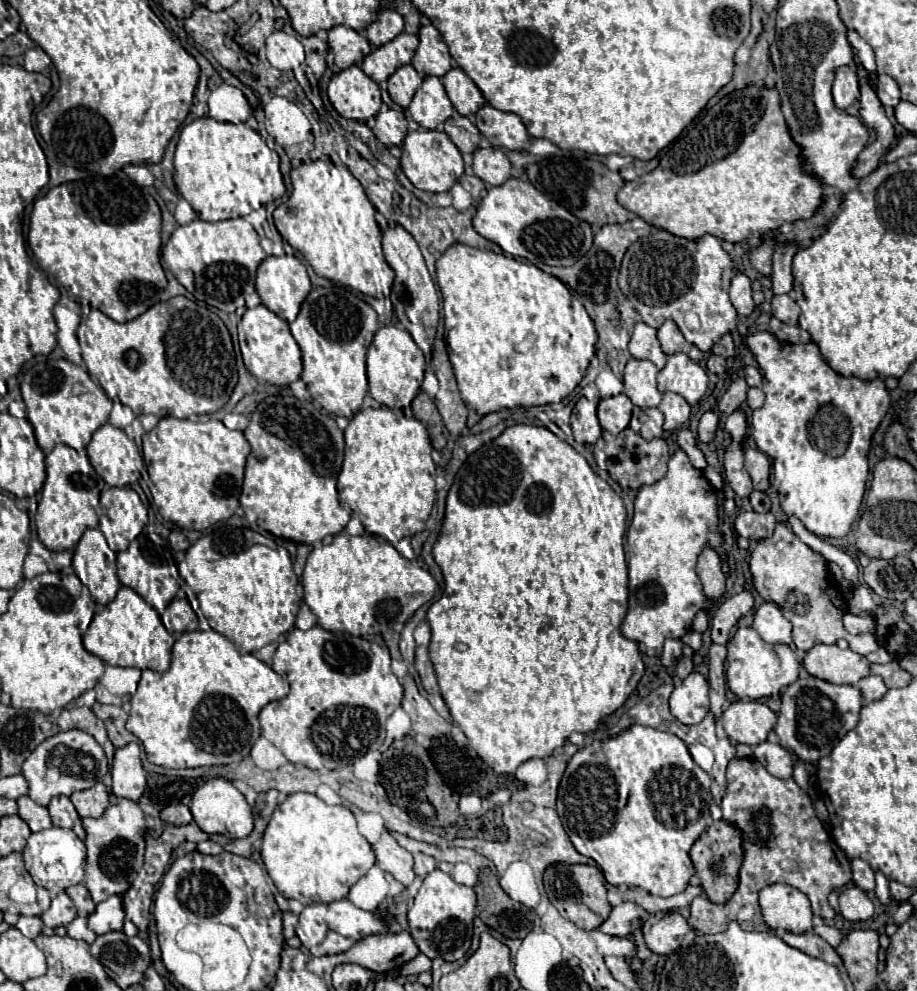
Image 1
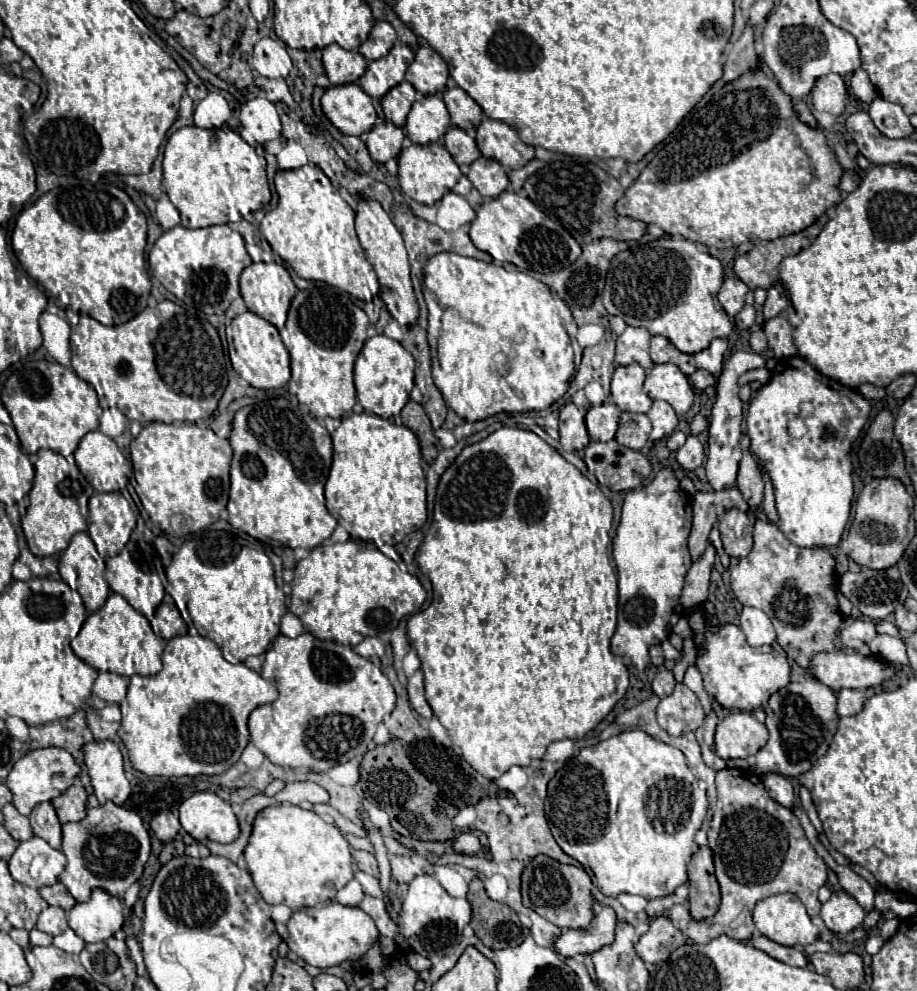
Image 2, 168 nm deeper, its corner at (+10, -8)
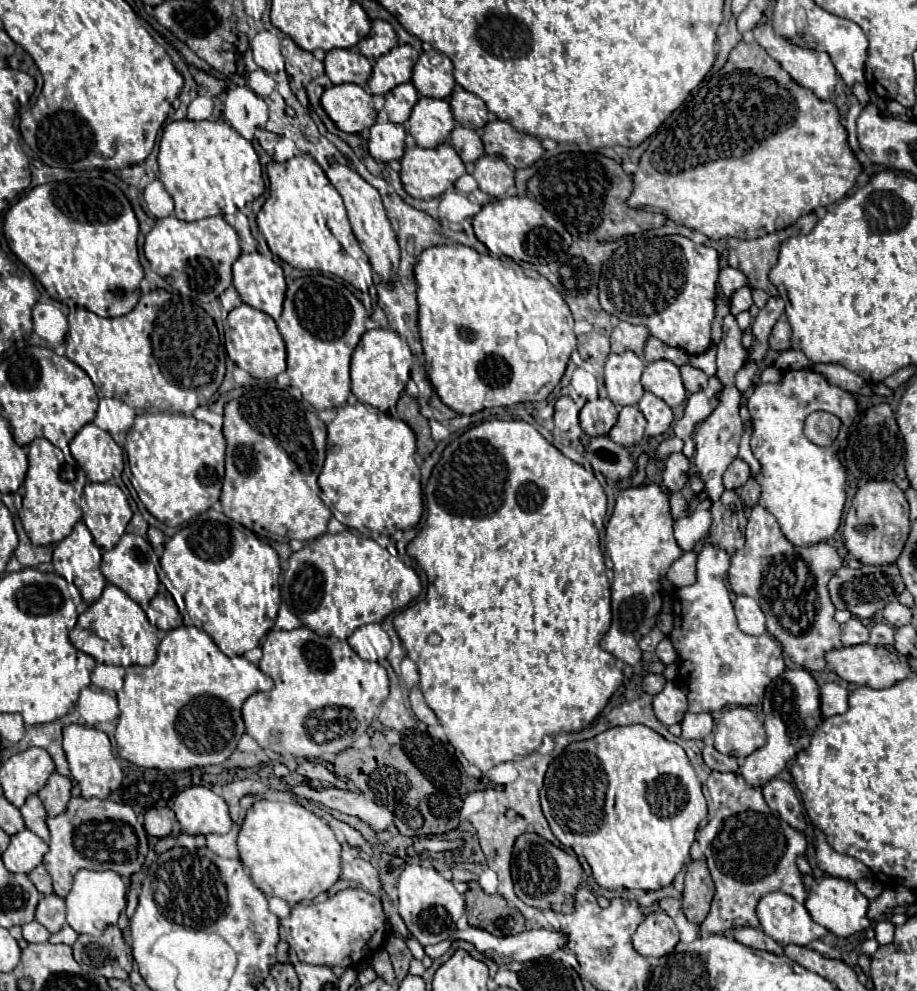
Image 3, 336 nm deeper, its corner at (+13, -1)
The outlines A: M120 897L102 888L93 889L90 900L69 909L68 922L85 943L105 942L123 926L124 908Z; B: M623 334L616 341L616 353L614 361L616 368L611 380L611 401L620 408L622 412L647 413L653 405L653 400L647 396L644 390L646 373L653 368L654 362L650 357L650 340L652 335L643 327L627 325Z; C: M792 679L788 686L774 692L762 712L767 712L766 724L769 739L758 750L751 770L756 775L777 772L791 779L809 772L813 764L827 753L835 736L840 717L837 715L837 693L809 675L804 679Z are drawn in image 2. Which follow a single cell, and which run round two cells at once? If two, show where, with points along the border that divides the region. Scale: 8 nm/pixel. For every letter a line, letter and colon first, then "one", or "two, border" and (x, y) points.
A: one
B: two, border (616, 365), (627, 365), (631, 362), (636, 362), (646, 372)
C: one

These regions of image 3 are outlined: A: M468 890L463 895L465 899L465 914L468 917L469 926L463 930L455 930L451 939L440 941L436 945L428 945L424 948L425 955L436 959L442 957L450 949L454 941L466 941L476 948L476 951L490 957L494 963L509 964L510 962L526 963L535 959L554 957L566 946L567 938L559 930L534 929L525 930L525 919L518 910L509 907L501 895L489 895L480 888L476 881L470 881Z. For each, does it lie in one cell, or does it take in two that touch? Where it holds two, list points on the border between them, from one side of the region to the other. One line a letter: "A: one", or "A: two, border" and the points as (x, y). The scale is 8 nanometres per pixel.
A: two, border (469, 926), (478, 926), (496, 936), (515, 934), (522, 932), (524, 929)

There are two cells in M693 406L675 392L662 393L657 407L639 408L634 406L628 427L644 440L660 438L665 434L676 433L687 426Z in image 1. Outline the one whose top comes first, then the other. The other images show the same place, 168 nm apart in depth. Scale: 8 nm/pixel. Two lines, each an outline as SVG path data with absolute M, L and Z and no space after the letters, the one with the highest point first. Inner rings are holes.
M675 392L662 393L661 402L656 408L663 414L662 427L665 434L676 433L682 427L687 426L690 416L694 412L693 406L690 406L683 396L675 394Z
M634 406L628 427L631 428L632 432L649 441L665 436L665 431L662 427L663 423L664 417L658 408L639 408L639 406Z

